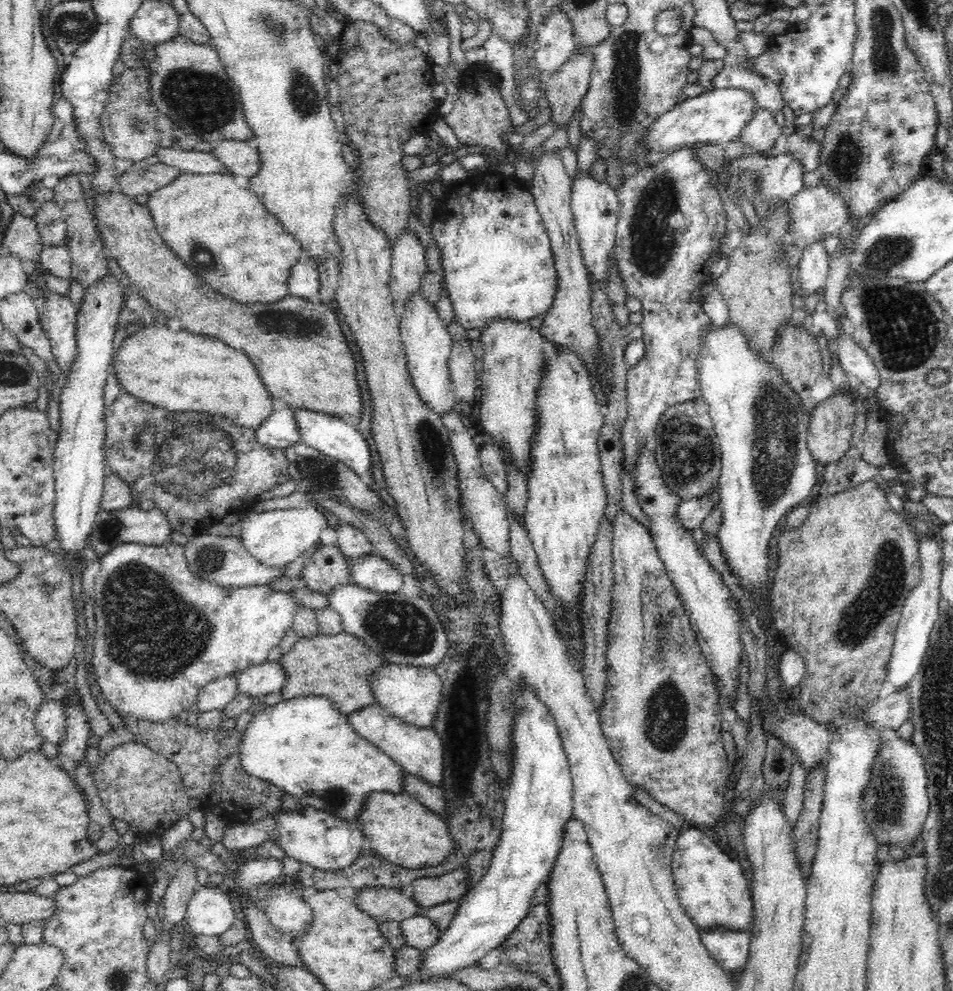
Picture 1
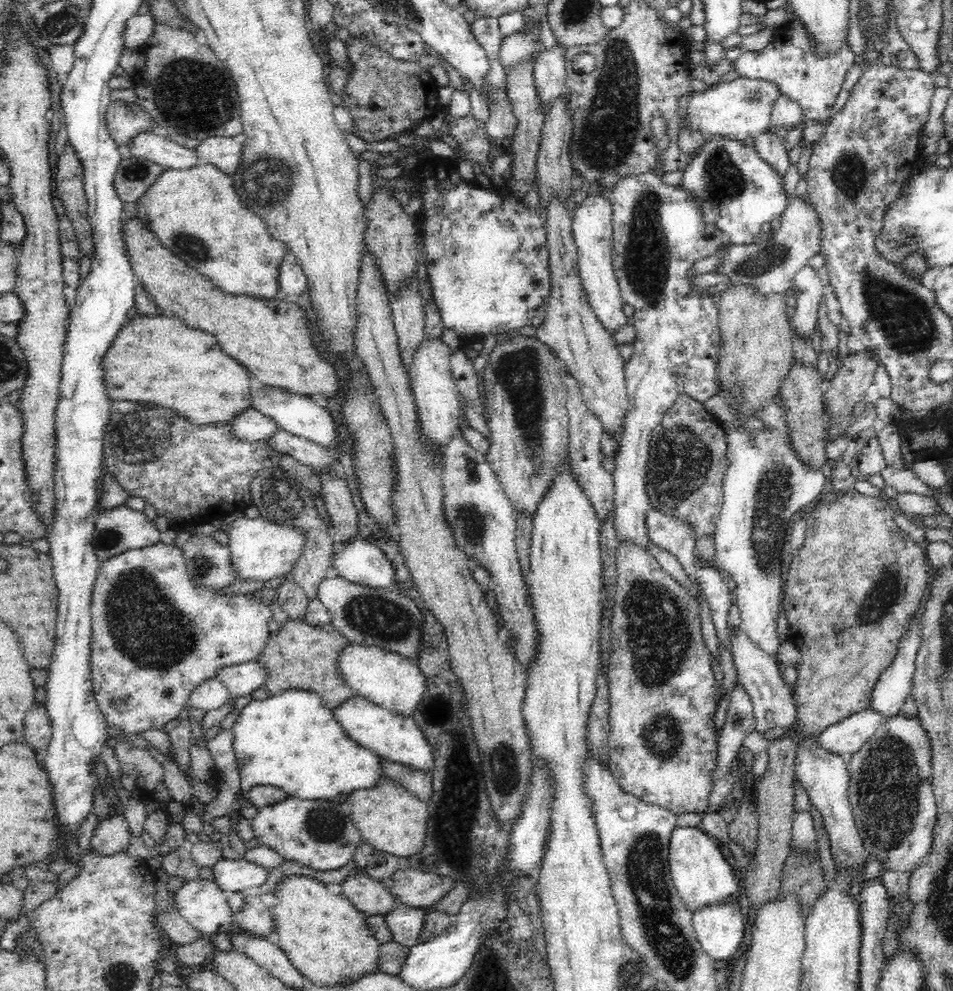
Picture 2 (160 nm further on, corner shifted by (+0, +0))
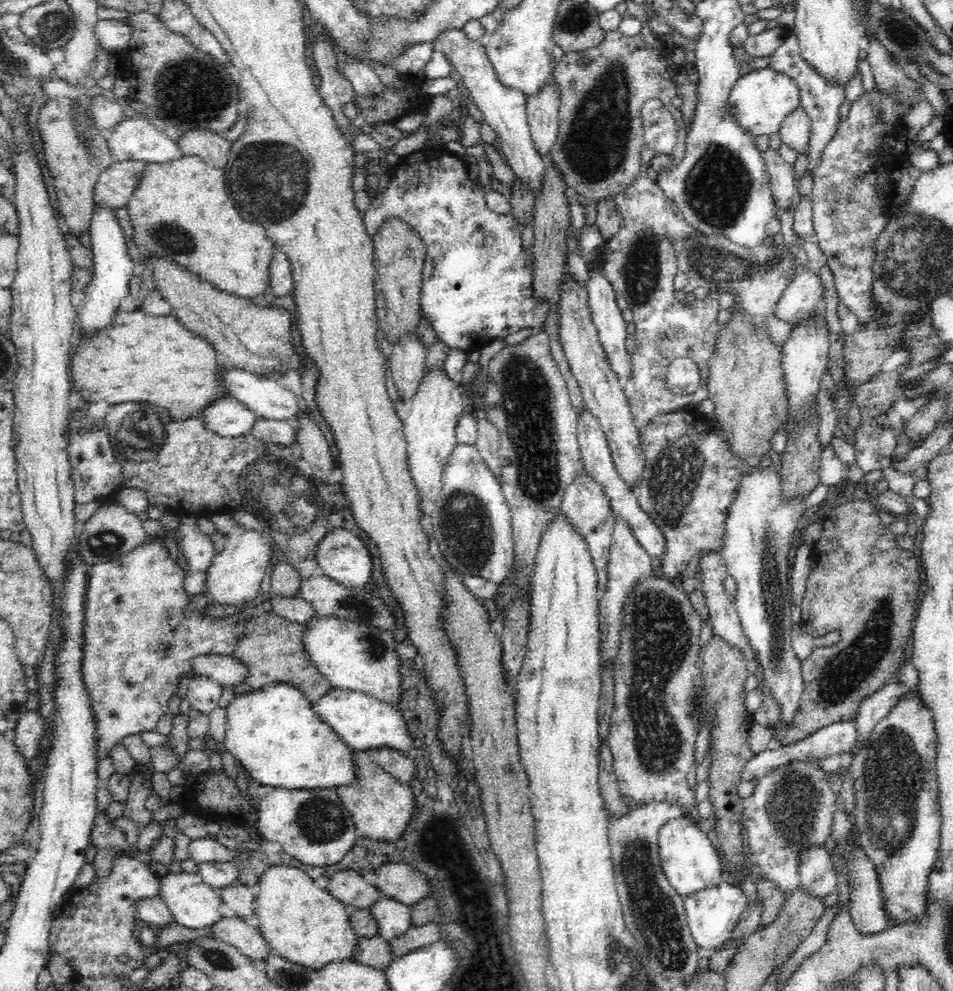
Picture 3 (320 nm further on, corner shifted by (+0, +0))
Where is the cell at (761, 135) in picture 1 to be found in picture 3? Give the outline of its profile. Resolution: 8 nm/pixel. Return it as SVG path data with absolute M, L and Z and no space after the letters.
M769 147L762 152L762 156L769 176L769 187L773 195L775 216L777 217L792 202L795 172L792 164L786 163L776 148Z

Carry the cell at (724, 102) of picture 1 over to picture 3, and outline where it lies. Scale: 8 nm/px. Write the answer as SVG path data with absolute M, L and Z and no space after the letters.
M768 67L762 68L738 77L726 104L728 114L734 115L734 122L740 123L753 138L759 134L774 134L779 132L782 120L800 106L800 89L790 75Z

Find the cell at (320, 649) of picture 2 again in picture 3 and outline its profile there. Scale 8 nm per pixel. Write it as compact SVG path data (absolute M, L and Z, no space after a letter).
M260 612L250 620L249 634L233 648L232 656L247 665L245 682L253 689L261 689L272 683L288 683L302 691L306 700L317 701L333 687L329 680L313 665L305 653L304 624L290 621L272 612Z

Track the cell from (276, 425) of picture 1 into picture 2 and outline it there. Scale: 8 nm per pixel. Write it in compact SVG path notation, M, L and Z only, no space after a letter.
M253 407L249 411L242 411L236 419L227 422L230 428L233 428L234 436L238 440L247 443L260 443L273 435L274 431L280 429L276 421L264 416Z

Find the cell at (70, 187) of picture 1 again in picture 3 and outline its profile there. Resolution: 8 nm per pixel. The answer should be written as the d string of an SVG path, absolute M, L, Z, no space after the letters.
M48 98L38 112L38 132L40 132L40 138L42 138L44 160L46 160L46 166L50 170L52 178L54 178L54 190L58 200L60 200L59 214L64 217L69 230L72 230L72 234L80 234L80 232L89 228L90 216L94 212L93 190L97 178L114 160L107 145L106 134L100 130L96 123L93 124L93 142L82 143L82 139L78 138L78 131L74 128L74 115L71 112L72 106L74 106L74 103L61 106L56 99Z

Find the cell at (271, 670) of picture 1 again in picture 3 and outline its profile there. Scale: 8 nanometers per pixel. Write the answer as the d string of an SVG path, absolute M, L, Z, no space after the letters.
M200 655L193 660L195 675L211 678L222 686L233 688L245 682L247 665L230 655Z

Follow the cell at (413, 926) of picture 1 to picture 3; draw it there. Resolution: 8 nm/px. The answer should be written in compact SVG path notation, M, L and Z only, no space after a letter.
M381 896L369 909L372 918L377 920L379 935L386 941L404 935L412 927L410 922L411 905Z

